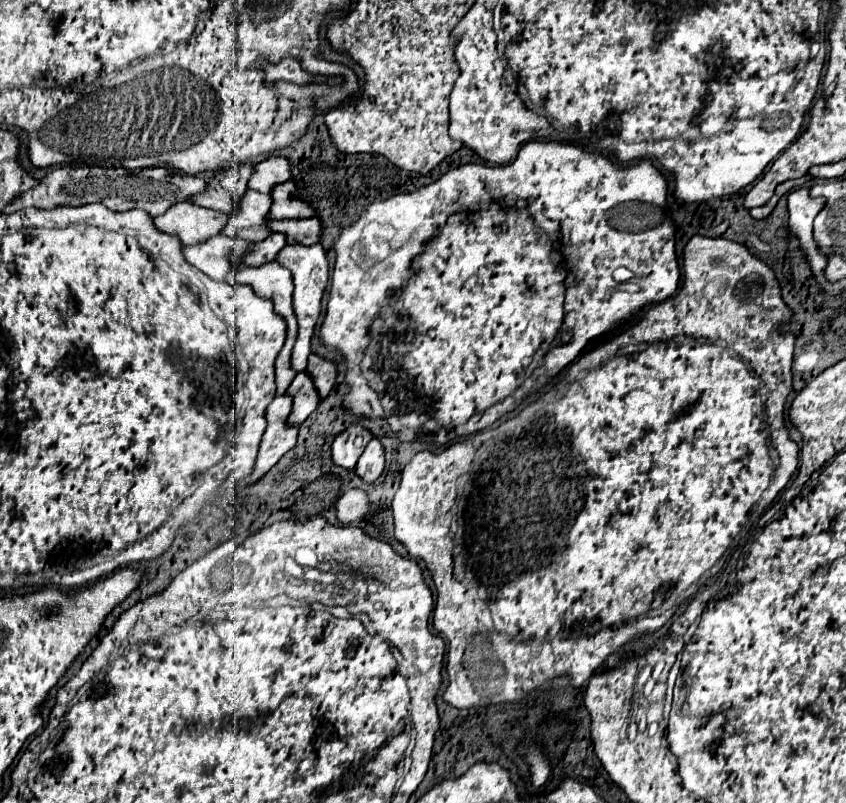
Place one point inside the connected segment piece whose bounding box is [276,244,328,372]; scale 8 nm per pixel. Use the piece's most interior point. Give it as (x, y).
(309, 266)

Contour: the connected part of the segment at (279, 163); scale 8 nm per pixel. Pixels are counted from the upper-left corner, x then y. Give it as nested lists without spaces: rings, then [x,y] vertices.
[[[270,156],[256,164],[256,174],[252,174],[250,188],[262,194],[272,194],[274,186],[292,178],[292,162],[282,156]]]

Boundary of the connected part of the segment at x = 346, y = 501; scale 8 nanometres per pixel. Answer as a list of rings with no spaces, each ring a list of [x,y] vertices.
[[[360,488],[344,492],[338,500],[338,520],[342,524],[356,522],[356,520],[364,518],[368,512],[370,512],[370,498]]]

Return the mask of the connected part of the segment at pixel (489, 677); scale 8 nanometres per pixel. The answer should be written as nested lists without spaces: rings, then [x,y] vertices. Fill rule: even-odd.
[[[692,236],[690,240],[688,240],[688,244],[686,244],[686,248],[684,248],[684,284],[682,284],[682,288],[680,288],[680,292],[678,294],[674,294],[674,296],[670,296],[668,300],[664,300],[664,302],[658,302],[658,304],[650,304],[650,306],[646,306],[640,314],[638,314],[638,318],[634,320],[634,322],[630,322],[626,328],[622,328],[622,330],[618,330],[618,332],[614,332],[610,338],[608,338],[608,356],[610,354],[614,354],[618,348],[622,348],[622,346],[626,346],[626,344],[634,344],[634,342],[644,342],[642,346],[640,344],[636,344],[636,346],[632,346],[632,348],[626,348],[626,350],[622,350],[622,352],[616,352],[610,360],[606,360],[604,364],[600,364],[600,366],[596,366],[596,368],[592,368],[592,370],[584,370],[584,368],[576,368],[576,370],[566,370],[564,372],[564,376],[562,376],[562,380],[556,384],[556,386],[552,386],[550,390],[548,390],[548,394],[544,394],[544,396],[540,396],[536,402],[532,402],[532,404],[528,404],[522,412],[518,412],[514,418],[508,418],[506,422],[502,422],[498,428],[494,428],[494,430],[488,430],[490,432],[490,438],[486,438],[486,440],[482,440],[480,442],[480,436],[478,438],[464,438],[464,440],[460,440],[460,442],[456,442],[456,444],[452,444],[452,446],[448,446],[448,448],[444,448],[444,450],[420,450],[408,464],[406,464],[406,468],[402,470],[402,482],[400,482],[400,488],[398,488],[398,492],[396,492],[396,496],[394,496],[394,500],[392,500],[392,514],[394,514],[394,537],[398,542],[402,542],[406,548],[408,548],[408,554],[410,556],[414,556],[414,558],[422,558],[424,562],[426,562],[426,568],[430,570],[430,574],[432,574],[432,580],[434,580],[434,584],[436,584],[436,590],[438,590],[438,598],[436,598],[436,604],[434,604],[434,628],[448,640],[448,646],[450,646],[450,650],[448,650],[448,666],[446,666],[446,670],[448,670],[448,676],[450,676],[450,684],[448,684],[448,688],[444,690],[444,700],[448,702],[448,704],[452,704],[454,708],[458,708],[458,710],[474,710],[474,708],[484,708],[484,706],[492,706],[492,704],[502,704],[502,702],[508,702],[508,704],[520,704],[530,692],[534,692],[538,686],[542,686],[544,682],[552,682],[552,680],[556,680],[556,678],[560,678],[560,676],[566,676],[568,680],[570,680],[570,686],[572,688],[580,688],[580,686],[584,686],[594,674],[596,674],[596,670],[606,662],[606,658],[612,654],[612,652],[616,652],[618,648],[622,648],[624,644],[628,644],[630,640],[634,640],[634,638],[638,638],[638,636],[644,636],[644,634],[650,634],[650,632],[656,632],[660,626],[664,626],[672,616],[674,616],[674,612],[676,612],[676,608],[682,604],[682,596],[684,593],[690,588],[692,585],[700,584],[702,580],[707,580],[717,573],[719,573],[726,565],[728,555],[730,554],[730,549],[732,548],[732,544],[734,538],[738,536],[738,532],[742,530],[742,526],[746,524],[746,520],[748,520],[748,512],[750,512],[750,508],[752,508],[752,504],[756,504],[758,500],[758,504],[756,504],[756,516],[760,516],[774,500],[776,500],[776,496],[784,490],[784,486],[788,486],[788,482],[792,480],[792,476],[794,476],[794,472],[796,472],[796,466],[798,466],[798,446],[796,446],[796,442],[792,442],[790,440],[790,434],[788,434],[788,428],[786,428],[786,424],[784,424],[784,404],[786,404],[786,398],[788,398],[788,394],[792,392],[792,360],[794,360],[794,342],[796,342],[796,336],[792,334],[792,332],[784,332],[782,330],[782,326],[786,326],[786,324],[790,324],[790,320],[792,320],[792,316],[794,316],[794,312],[784,304],[784,300],[782,300],[782,290],[780,290],[780,282],[778,282],[778,278],[776,278],[776,272],[764,262],[764,260],[760,260],[760,258],[756,258],[744,244],[738,244],[738,242],[732,242],[732,240],[728,240],[728,238],[708,238],[708,236]],[[752,296],[752,302],[758,302],[754,308],[750,308],[748,306],[748,298]],[[676,334],[692,334],[692,338],[710,338],[710,340],[724,340],[726,342],[726,346],[734,352],[734,354],[740,354],[740,358],[738,356],[732,356],[726,348],[722,348],[722,346],[716,346],[716,344],[712,344],[712,342],[708,342],[708,340],[690,340],[690,336],[676,336]],[[744,360],[756,370],[756,374],[760,374],[760,378],[764,378],[764,400],[762,400],[762,394],[760,394],[760,390],[758,390],[758,384],[760,384],[760,378],[756,378],[756,374],[748,368],[748,364],[744,362]],[[648,614],[656,614],[656,620],[658,620],[658,624],[656,622],[652,622],[652,620],[644,620]]]

